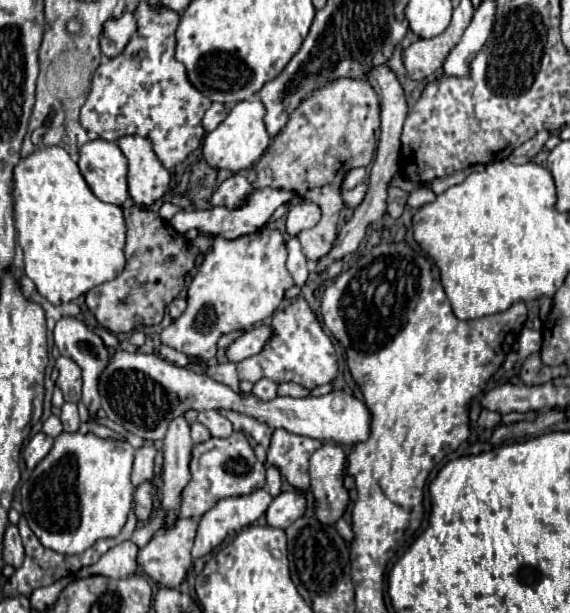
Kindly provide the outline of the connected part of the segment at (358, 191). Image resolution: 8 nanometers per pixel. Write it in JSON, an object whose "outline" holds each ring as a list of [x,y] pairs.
{"outline":[[[361,183],[361,185],[357,185],[355,189],[349,189],[349,191],[343,189],[343,191],[341,191],[341,199],[343,199],[345,207],[347,207],[347,209],[355,209],[355,207],[363,201],[365,191],[367,191],[367,185],[365,185],[365,183]]]}

